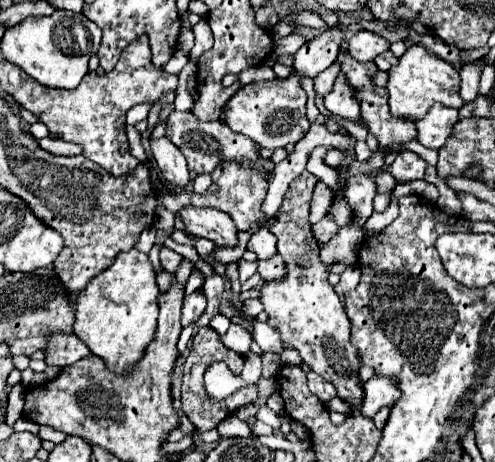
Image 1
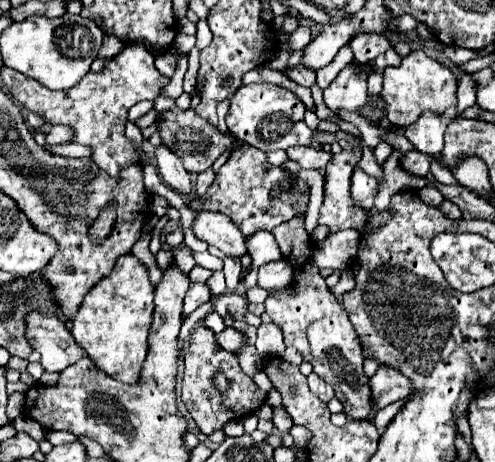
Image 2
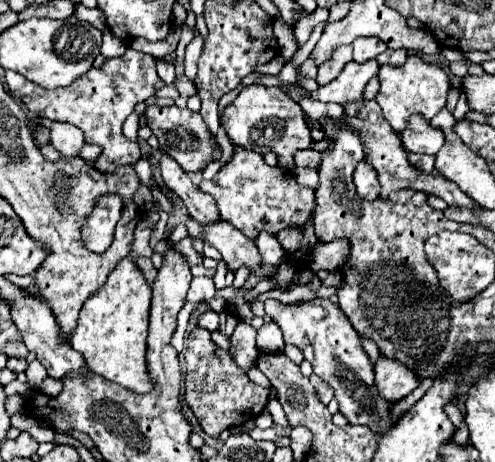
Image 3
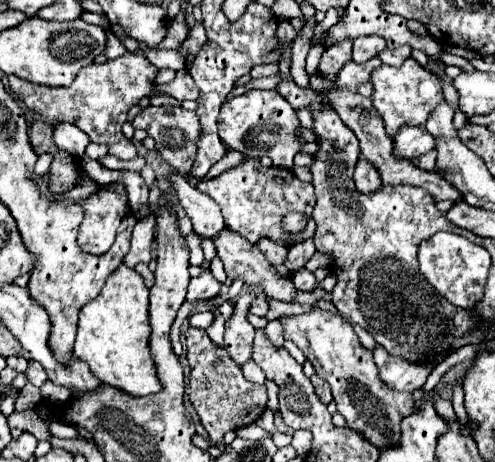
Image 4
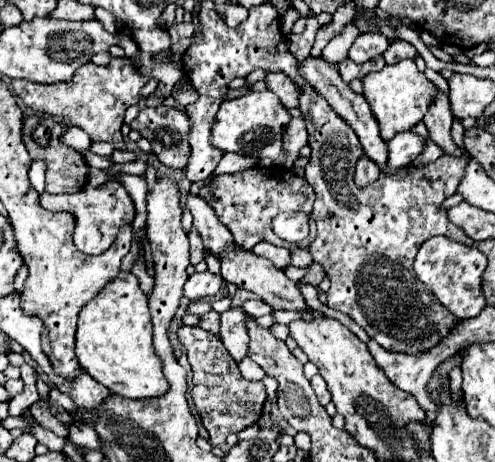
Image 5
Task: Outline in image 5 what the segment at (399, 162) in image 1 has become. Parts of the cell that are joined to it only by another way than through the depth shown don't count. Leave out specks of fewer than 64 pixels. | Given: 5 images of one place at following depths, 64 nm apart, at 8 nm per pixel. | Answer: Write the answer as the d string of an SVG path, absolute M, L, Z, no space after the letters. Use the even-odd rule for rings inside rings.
M426 140L426 146L424 146L424 152L420 152L420 156L416 156L416 160L412 162L414 166L424 166L428 162L434 162L442 156L440 152L440 146L438 144L432 144L432 140Z

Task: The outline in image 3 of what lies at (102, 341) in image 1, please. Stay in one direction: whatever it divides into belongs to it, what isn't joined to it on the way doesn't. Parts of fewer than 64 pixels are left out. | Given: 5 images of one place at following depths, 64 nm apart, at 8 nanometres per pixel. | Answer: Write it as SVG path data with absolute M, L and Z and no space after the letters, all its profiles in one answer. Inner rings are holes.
M130 258L120 260L120 264L110 272L106 284L84 302L78 318L78 328L74 330L70 340L72 348L84 356L88 368L94 374L138 394L152 390L152 380L148 376L146 364L150 296L152 290L138 266Z

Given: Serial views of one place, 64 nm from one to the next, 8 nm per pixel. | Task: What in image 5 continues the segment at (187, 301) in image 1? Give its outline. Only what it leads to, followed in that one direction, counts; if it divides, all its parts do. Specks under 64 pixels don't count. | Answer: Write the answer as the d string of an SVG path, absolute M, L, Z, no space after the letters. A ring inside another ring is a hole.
M210 270L194 272L188 278L188 282L184 284L184 296L188 300L200 300L206 296L214 296L222 284L224 284L224 280L220 274L212 274Z

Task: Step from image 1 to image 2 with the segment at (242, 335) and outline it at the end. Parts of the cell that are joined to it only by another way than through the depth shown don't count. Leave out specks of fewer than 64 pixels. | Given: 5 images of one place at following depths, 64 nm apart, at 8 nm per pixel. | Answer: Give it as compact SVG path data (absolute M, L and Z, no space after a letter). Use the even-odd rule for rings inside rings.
M226 328L224 332L216 334L216 342L228 352L236 352L240 348L240 344L242 344L240 338L244 338L244 336L238 330L234 330L234 328Z

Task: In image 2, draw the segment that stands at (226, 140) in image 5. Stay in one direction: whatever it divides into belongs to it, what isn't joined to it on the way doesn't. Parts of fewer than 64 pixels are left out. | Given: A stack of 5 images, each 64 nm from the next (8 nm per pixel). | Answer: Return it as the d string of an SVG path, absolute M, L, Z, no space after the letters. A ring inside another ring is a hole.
M276 84L240 86L238 92L230 100L226 124L228 124L228 132L236 136L236 140L252 148L258 148L262 152L286 150L290 146L316 148L316 140L312 140L314 132L304 122L304 104L292 92Z

